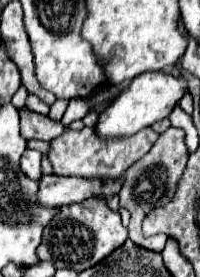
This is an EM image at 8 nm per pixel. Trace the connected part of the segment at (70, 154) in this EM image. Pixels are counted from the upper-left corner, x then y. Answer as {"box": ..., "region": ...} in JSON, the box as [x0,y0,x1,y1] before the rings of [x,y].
{"box":[50,127,158,177],"region":[[[84,127],[82,131],[64,131],[58,139],[50,141],[50,163],[54,167],[56,175],[76,175],[76,177],[120,177],[122,171],[130,167],[130,163],[136,163],[146,155],[152,145],[156,143],[158,133],[150,127],[130,135],[128,139],[102,139],[98,133],[90,127]]]}

